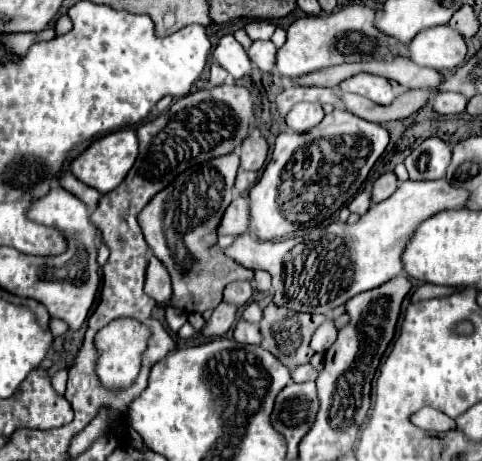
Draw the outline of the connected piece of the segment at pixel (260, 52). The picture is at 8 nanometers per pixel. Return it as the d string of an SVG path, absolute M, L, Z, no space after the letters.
M257 40L253 46L247 50L249 58L261 72L271 72L275 68L275 44L271 40Z

